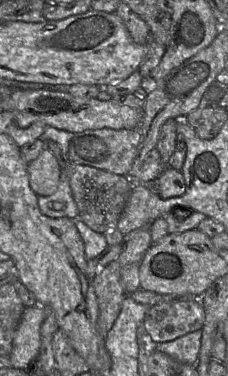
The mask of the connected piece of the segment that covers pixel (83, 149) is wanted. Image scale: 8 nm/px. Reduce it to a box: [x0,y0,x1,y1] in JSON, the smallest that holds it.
[67,128,142,176]

